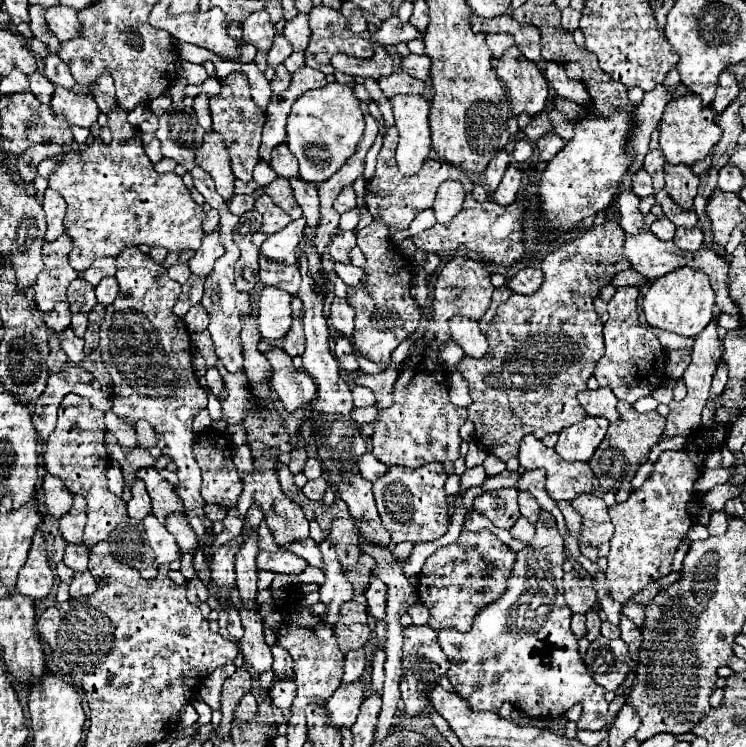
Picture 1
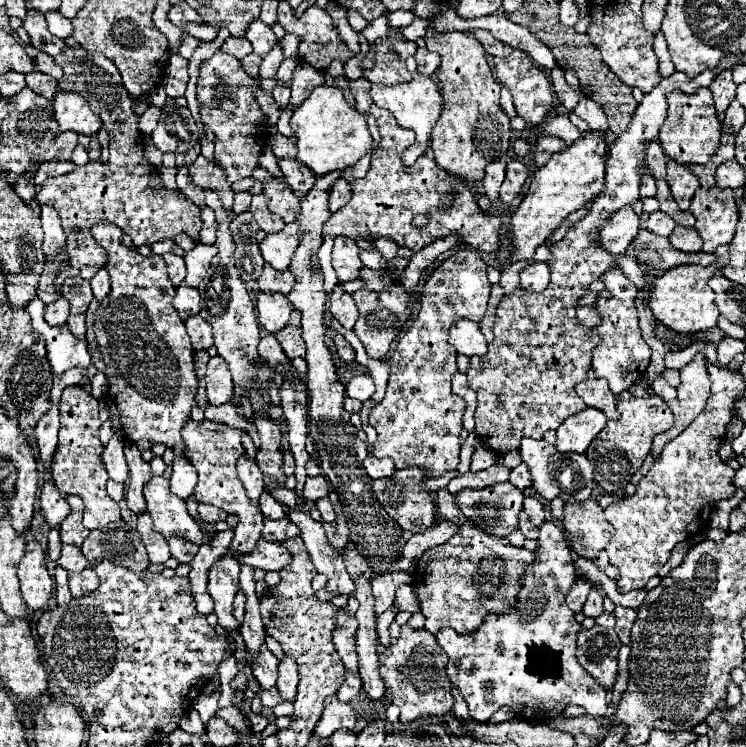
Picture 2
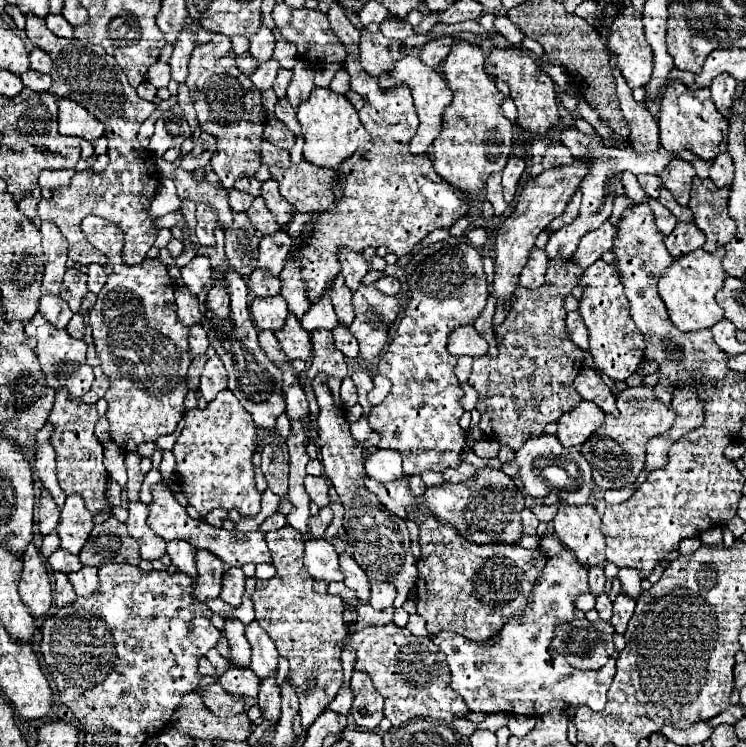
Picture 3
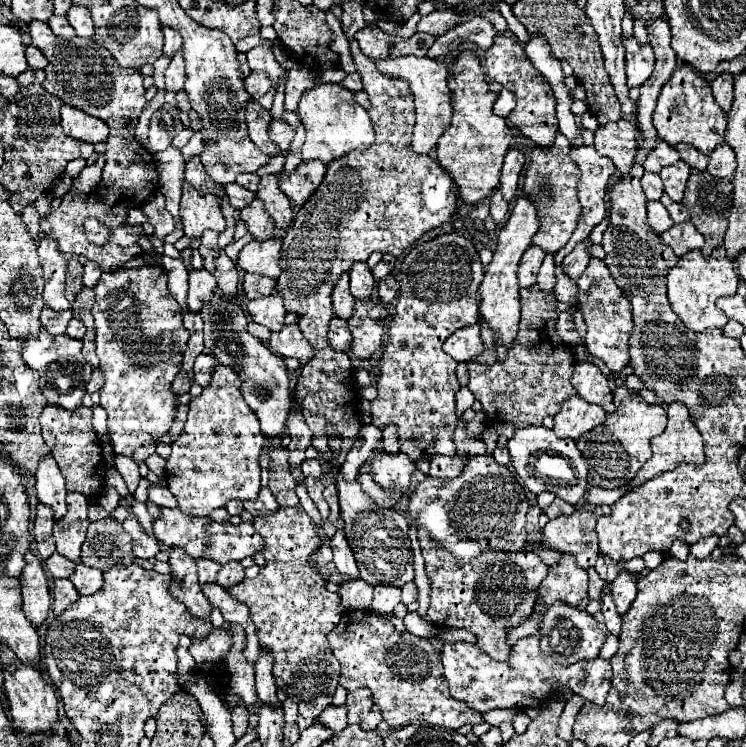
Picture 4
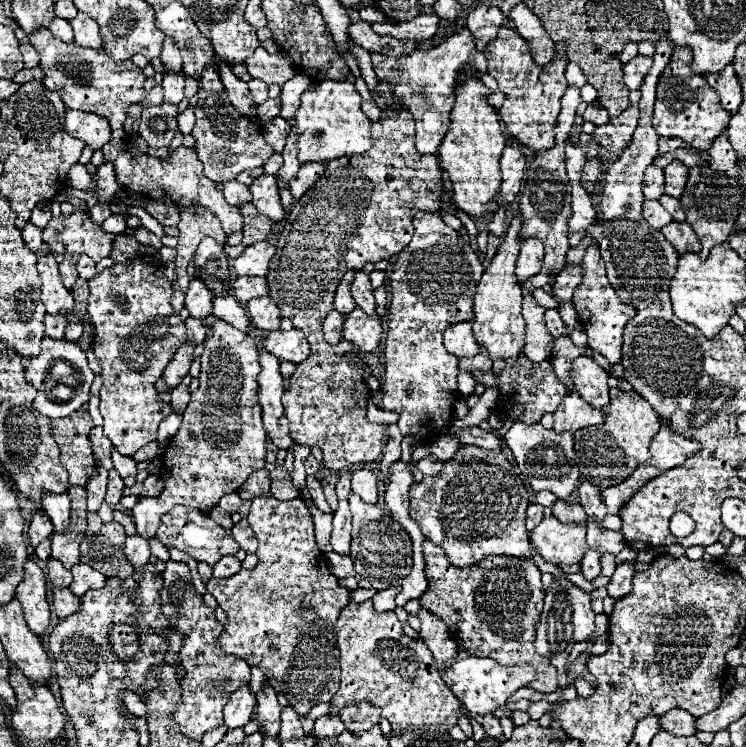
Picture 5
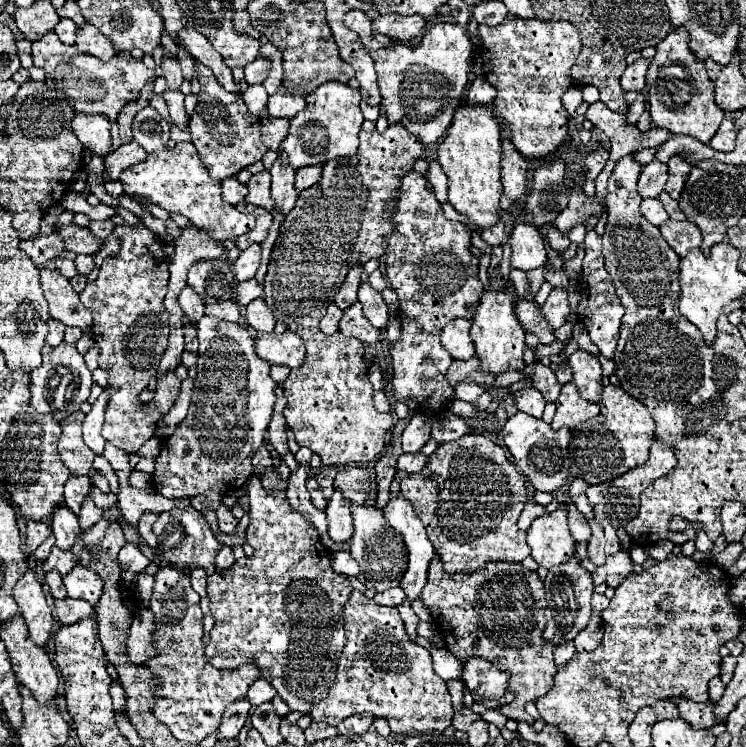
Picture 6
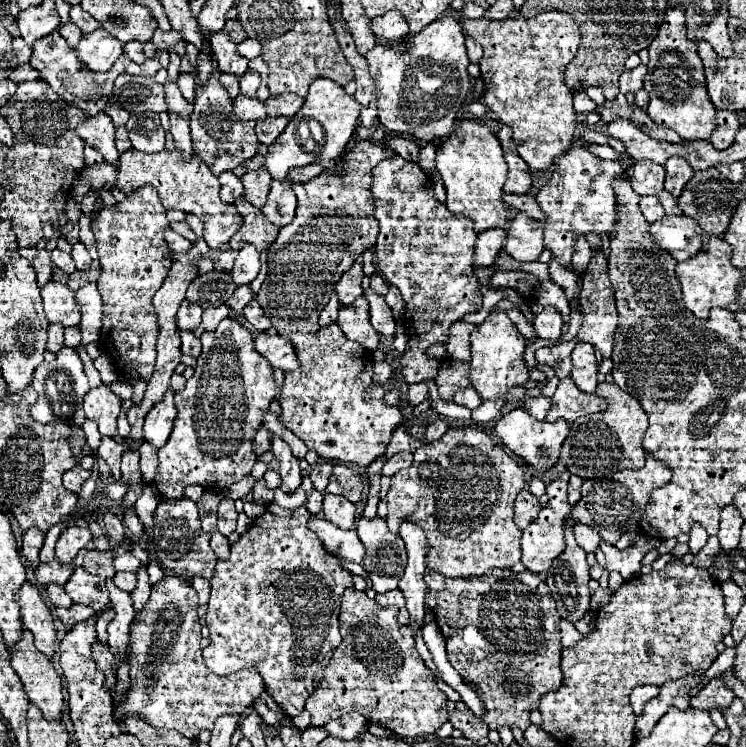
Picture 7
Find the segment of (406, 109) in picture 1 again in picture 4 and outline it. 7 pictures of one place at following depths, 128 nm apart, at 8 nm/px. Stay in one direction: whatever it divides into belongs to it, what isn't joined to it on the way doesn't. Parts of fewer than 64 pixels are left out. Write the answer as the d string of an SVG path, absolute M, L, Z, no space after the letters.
M400 56L392 60L376 60L376 68L392 78L402 78L410 86L410 94L414 96L416 104L416 126L412 134L412 150L418 154L428 154L440 136L444 134L446 126L452 118L452 106L450 106L450 90L448 90L448 68L444 62L436 58L418 58L418 56Z

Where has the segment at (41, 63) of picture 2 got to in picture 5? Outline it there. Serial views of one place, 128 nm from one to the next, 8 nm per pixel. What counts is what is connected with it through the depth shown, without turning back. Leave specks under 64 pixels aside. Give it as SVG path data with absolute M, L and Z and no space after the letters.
M20 44L20 52L22 52L24 68L36 68L38 66L38 62L40 62L38 52L30 44Z

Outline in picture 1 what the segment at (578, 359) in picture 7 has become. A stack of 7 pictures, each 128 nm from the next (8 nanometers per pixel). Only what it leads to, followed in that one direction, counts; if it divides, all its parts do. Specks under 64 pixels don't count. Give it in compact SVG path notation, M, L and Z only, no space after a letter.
M602 386L598 390L584 390L584 392L580 392L578 402L586 410L586 414L590 414L590 416L604 416L610 422L618 420L618 412L616 412L618 400L610 388Z

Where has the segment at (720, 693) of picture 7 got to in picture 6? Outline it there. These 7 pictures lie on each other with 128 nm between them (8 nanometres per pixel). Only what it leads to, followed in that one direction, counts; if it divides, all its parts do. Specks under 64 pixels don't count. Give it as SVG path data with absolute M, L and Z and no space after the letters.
M682 700L678 704L678 710L680 710L680 718L684 718L692 728L710 728L718 724L718 720L714 718L714 706L716 702L712 700L708 700L708 704L696 704L690 700Z

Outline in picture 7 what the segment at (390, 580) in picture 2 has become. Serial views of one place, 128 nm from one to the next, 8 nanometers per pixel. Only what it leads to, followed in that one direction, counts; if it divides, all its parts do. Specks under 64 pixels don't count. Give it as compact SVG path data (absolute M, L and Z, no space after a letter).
M390 590L390 592L384 592L384 594L378 594L376 596L376 602L380 606L398 606L398 608L404 608L406 606L406 598L400 590Z

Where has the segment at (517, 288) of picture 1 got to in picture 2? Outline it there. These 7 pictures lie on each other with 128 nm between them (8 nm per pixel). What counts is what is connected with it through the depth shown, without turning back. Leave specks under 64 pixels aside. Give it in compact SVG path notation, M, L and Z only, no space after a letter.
M546 262L528 264L520 272L520 288L528 292L542 292L550 282L550 268Z

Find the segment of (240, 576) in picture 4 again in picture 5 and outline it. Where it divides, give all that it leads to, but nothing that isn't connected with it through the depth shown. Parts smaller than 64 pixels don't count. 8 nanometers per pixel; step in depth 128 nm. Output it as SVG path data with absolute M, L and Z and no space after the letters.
M222 556L218 560L218 564L214 566L214 576L216 578L228 578L236 572L240 572L240 562L234 556Z

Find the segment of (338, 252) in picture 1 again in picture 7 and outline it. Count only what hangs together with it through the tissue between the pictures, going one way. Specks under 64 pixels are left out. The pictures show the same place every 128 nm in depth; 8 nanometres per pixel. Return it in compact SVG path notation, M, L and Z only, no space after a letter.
M366 290L364 296L370 302L370 322L372 326L386 338L394 338L394 318L392 318L392 310L388 308L388 304L384 302L382 296L378 296L374 290Z

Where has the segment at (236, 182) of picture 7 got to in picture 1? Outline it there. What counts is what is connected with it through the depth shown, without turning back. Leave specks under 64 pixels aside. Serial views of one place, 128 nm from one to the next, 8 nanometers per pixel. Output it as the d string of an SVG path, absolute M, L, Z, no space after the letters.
M234 196L230 202L228 202L228 206L230 206L230 212L232 214L244 214L244 212L248 212L248 210L252 210L254 208L254 198L252 196Z

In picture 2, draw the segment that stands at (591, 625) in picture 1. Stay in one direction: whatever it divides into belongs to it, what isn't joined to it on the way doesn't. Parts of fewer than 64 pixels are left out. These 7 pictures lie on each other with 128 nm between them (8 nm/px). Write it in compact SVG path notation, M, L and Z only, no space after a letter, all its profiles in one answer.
M592 586L582 612L584 612L584 616L592 616L592 618L602 614L602 592L596 592L596 586Z

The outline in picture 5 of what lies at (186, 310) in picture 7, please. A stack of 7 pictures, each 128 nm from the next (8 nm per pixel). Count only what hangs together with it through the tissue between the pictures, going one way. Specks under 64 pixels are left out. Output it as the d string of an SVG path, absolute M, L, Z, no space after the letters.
M192 280L186 292L186 310L190 312L192 318L204 318L212 312L212 292L204 286L202 280Z

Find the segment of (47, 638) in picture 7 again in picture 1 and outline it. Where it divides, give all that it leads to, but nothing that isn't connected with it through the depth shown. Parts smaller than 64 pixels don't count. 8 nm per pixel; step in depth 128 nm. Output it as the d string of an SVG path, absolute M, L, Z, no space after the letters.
M40 532L34 534L30 554L26 564L20 568L16 588L22 596L28 596L32 600L42 600L50 594L54 576L48 566L48 554L46 554L46 544Z

